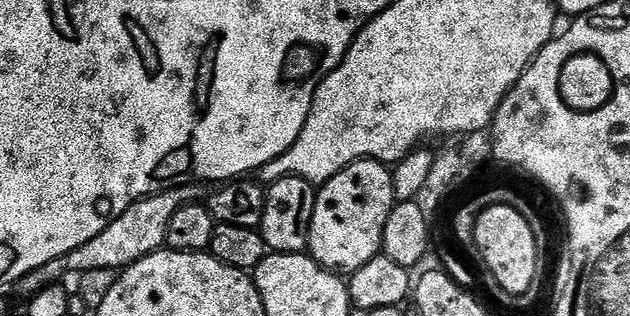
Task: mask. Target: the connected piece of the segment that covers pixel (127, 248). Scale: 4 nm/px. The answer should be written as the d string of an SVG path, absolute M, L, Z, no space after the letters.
M192 186L172 188L169 192L160 192L156 196L147 196L144 200L137 200L123 212L120 217L104 228L102 234L96 235L90 242L71 251L62 258L54 259L38 270L31 271L17 281L16 290L31 298L51 284L63 281L68 272L83 274L90 270L114 269L117 272L129 268L134 262L146 258L151 252L161 251L165 247L170 230L170 218L182 210L182 206L193 203L197 199L197 189Z

